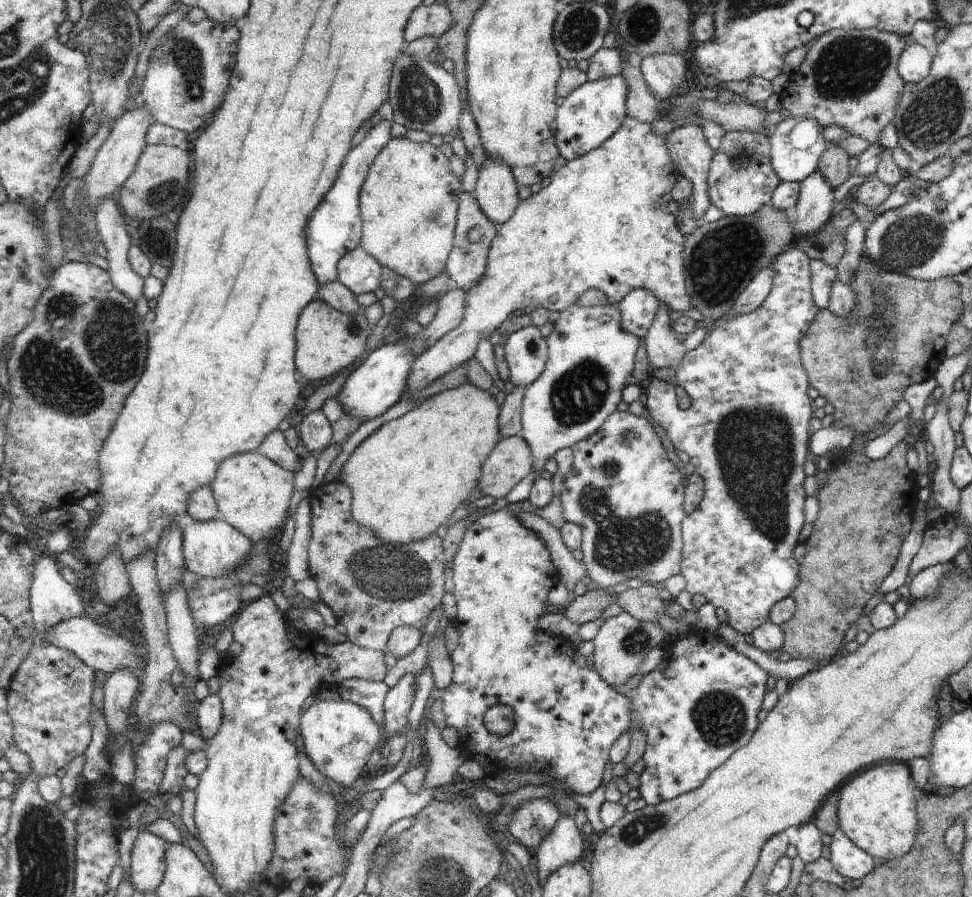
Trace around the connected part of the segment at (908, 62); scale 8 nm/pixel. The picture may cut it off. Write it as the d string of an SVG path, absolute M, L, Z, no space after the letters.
M918 43L906 45L897 66L898 74L905 83L922 82L930 74L933 56Z

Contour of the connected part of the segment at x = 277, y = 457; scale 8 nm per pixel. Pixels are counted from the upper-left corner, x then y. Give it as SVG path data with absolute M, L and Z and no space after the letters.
M282 430L272 433L262 445L260 451L274 462L280 463L282 466L287 467L289 471L295 473L300 471L304 460L303 450L292 448Z

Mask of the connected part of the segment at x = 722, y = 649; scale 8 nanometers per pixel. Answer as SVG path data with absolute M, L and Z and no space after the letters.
M699 629L690 630L684 636L675 639L670 638L664 644L666 650L666 660L650 674L647 674L642 682L632 691L629 696L631 698L633 724L638 724L642 728L642 732L648 736L648 748L645 754L646 768L641 774L640 791L643 799L648 805L658 806L666 801L674 800L679 796L684 796L693 790L699 789L704 781L711 776L711 773L723 765L737 750L746 746L755 734L755 730L761 721L763 715L761 711L762 701L766 694L766 680L768 678L766 672L756 664L751 658L740 654L728 644L724 644L722 640L718 640L710 631L700 631Z

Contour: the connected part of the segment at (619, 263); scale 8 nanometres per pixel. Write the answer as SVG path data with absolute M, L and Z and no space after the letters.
M630 114L624 126L604 146L556 170L539 193L531 194L522 201L508 224L499 226L486 276L482 284L478 284L468 295L466 320L458 330L441 338L419 356L412 368L404 400L413 400L414 394L424 392L448 372L470 362L478 354L482 340L488 340L498 328L502 328L504 322L513 316L512 312L530 306L536 310L544 307L563 313L594 288L602 290L612 300L612 305L618 306L634 290L646 289L652 290L673 310L692 310L685 262L687 235L680 228L679 218L668 213L668 206L674 200L672 190L683 175L683 170L672 158L668 134L656 134L652 123L642 122Z

